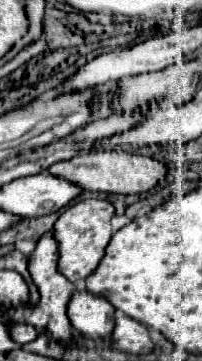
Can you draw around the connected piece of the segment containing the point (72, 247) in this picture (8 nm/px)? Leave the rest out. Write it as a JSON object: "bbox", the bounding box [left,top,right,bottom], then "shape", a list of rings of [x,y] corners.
{"bbox":[53,198,113,287],"shape":[[[89,198],[69,206],[53,226],[54,238],[58,244],[58,271],[77,287],[97,268],[111,240],[111,218],[113,206],[107,200]]]}

